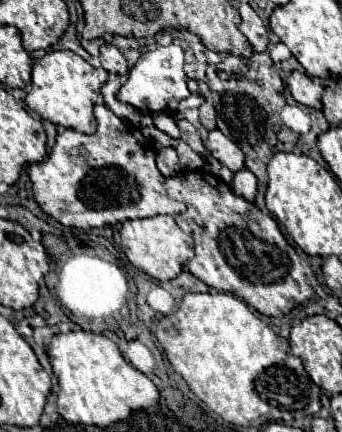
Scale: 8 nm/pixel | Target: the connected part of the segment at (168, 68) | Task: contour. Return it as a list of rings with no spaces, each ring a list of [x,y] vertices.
[[[172,43],[166,47],[156,47],[144,55],[140,55],[138,63],[130,69],[128,81],[120,87],[116,99],[136,107],[142,113],[166,113],[174,115],[176,107],[182,99],[190,97],[186,87],[186,73],[184,73],[184,51],[180,45]]]

